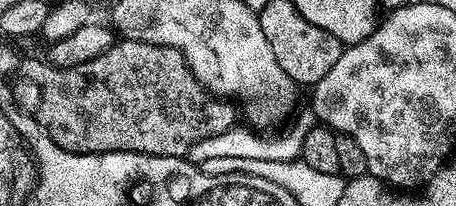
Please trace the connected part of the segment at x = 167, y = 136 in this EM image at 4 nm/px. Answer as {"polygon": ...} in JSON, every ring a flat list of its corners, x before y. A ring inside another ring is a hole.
{"polygon":[[122,39,108,51,104,51,104,55,100,55,96,59,88,59,88,63,80,63,80,67,57,69,55,65,50,64,49,60,42,59,42,61,37,61,36,58,30,57,27,61,25,58,21,62,20,73,21,76,40,83,42,88,40,91,40,107,36,114,38,124,42,126,42,130,60,148,69,153,147,153,157,157,186,157,190,149,196,147,196,143,200,143,200,139,208,139,212,135,220,135,220,131,228,131,234,128,236,124,234,109,230,106,233,104,229,100,223,99,221,96,215,95,209,89,206,89,196,79,196,75,191,71,181,51,167,45,153,45,147,41,127,41]]}

